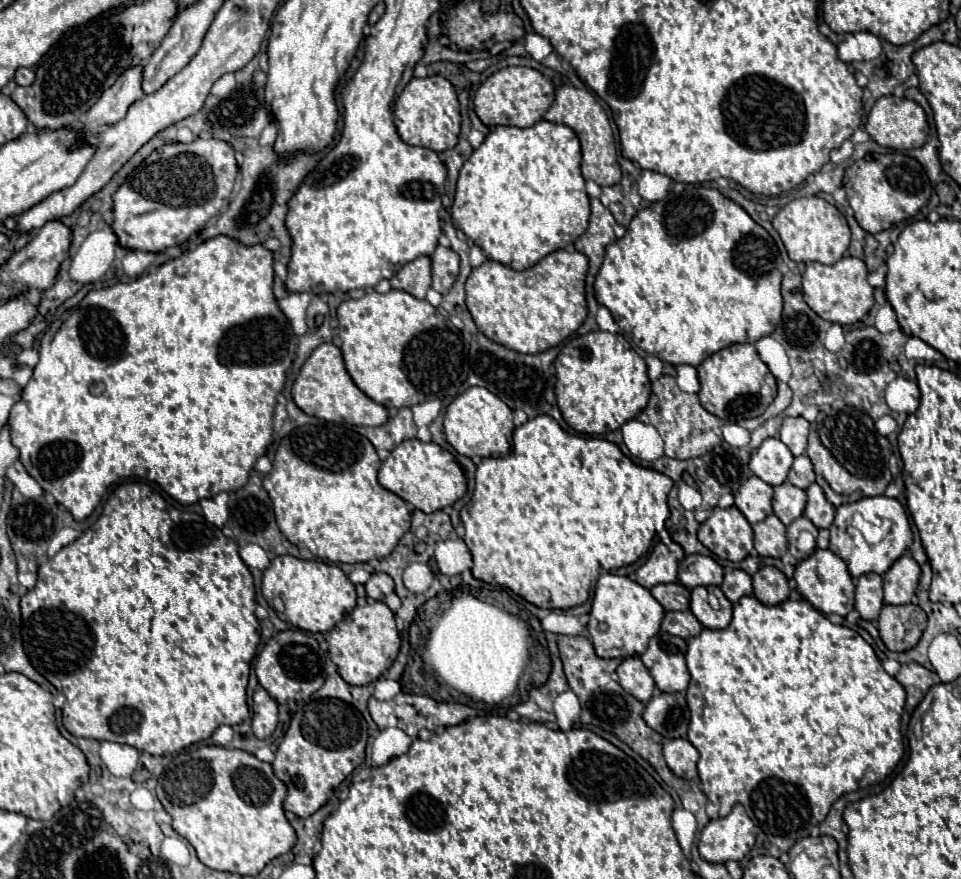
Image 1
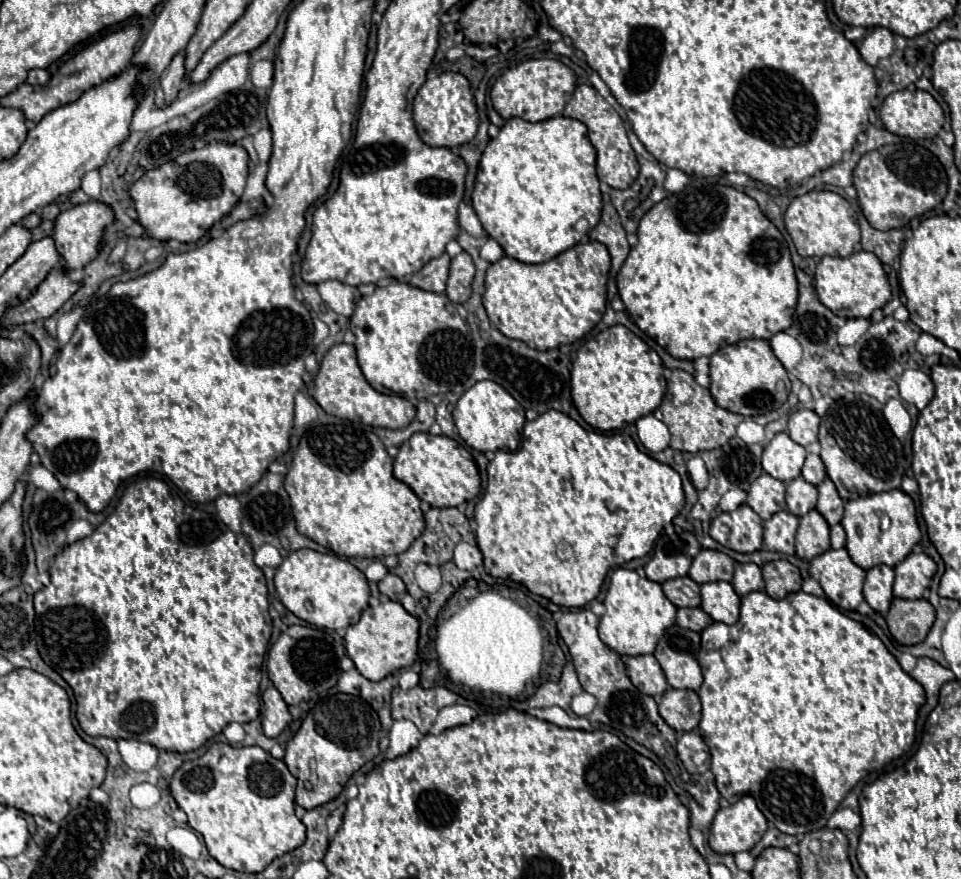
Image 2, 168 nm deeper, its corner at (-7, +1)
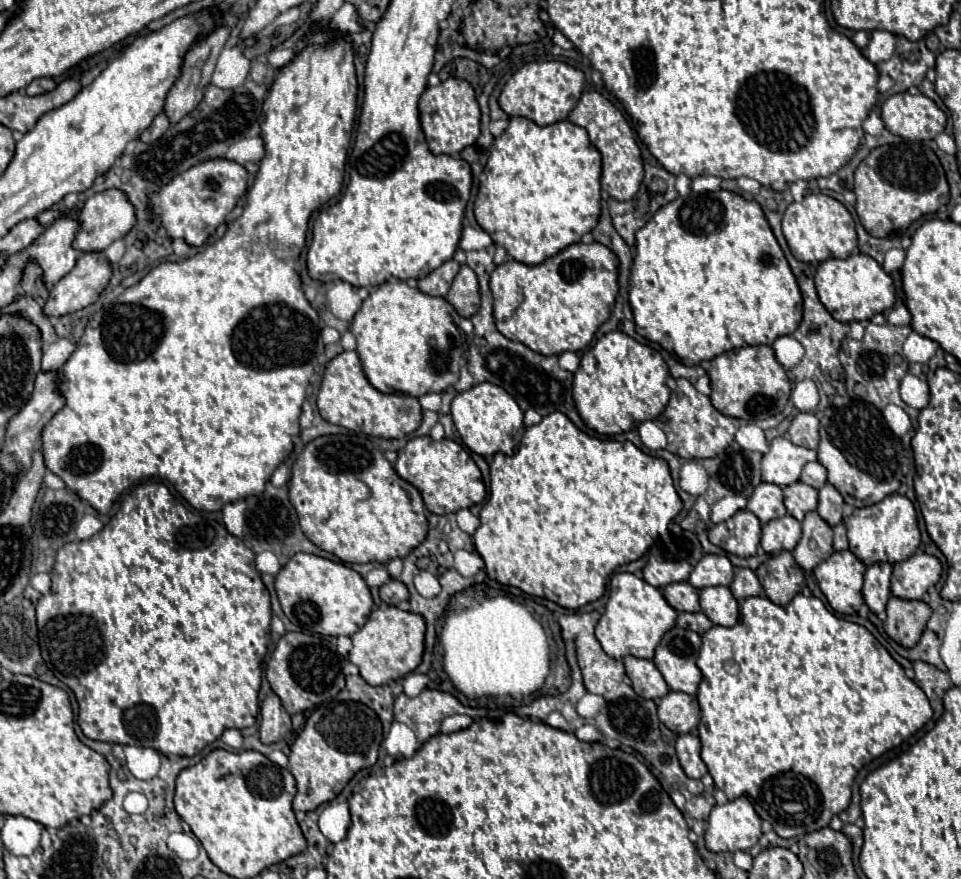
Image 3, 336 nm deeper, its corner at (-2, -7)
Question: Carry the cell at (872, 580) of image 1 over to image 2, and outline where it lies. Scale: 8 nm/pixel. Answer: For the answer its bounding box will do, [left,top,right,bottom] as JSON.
[864,566,894,614]

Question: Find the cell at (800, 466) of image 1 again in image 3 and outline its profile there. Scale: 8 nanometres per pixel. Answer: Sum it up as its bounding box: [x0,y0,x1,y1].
[801,462,827,488]

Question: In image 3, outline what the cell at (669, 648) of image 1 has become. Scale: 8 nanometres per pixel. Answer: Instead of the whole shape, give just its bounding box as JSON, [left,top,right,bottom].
[655,628,703,694]

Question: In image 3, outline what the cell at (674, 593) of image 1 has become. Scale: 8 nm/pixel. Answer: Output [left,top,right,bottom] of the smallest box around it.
[663,582,699,612]

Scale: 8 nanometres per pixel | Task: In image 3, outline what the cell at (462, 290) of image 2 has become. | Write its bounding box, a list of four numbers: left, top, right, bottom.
[447,266,481,318]

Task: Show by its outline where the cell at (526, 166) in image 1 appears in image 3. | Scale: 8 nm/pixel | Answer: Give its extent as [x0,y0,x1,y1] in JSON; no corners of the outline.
[475,116,601,264]

